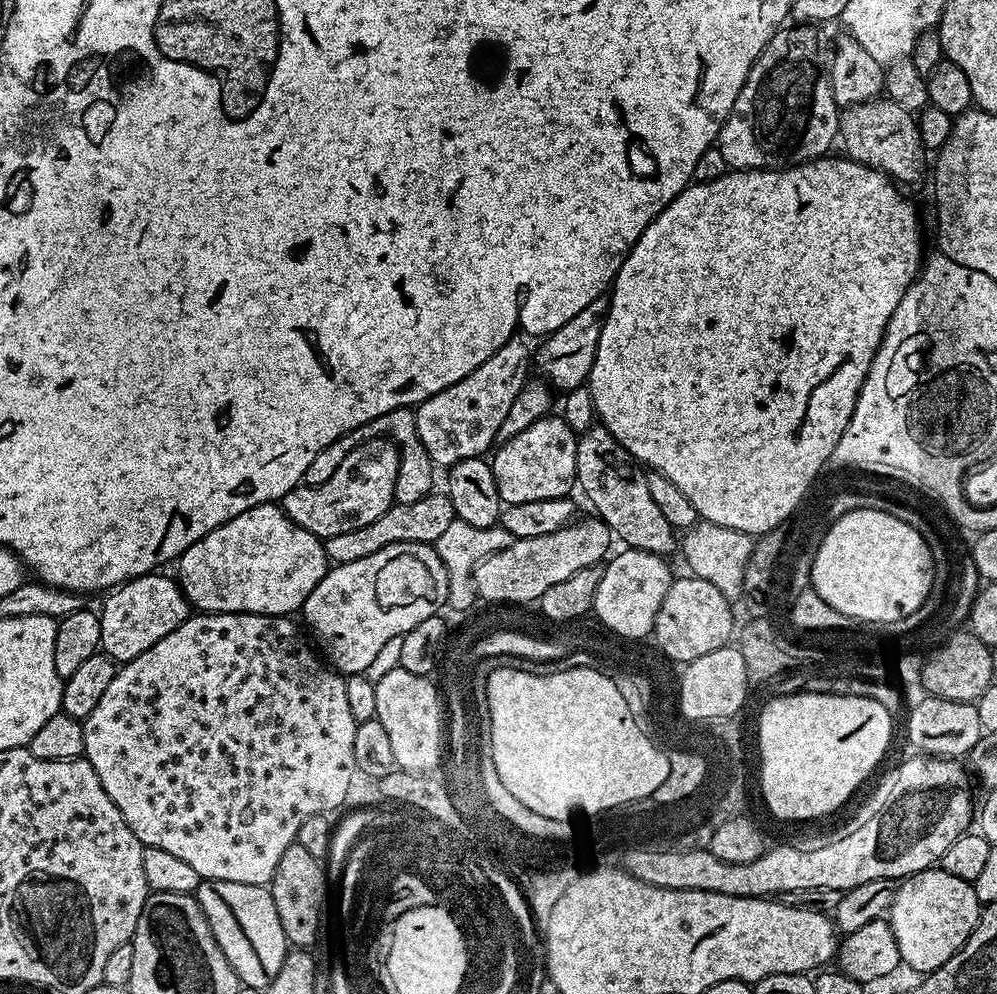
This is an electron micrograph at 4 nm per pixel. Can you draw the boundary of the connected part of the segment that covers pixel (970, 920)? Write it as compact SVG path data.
M933 866L899 881L886 919L898 940L901 961L919 974L927 974L940 968L967 942L981 911L980 899L969 881Z

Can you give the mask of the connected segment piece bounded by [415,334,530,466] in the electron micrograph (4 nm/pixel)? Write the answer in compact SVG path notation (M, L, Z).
M527 335L512 336L494 355L486 358L478 370L466 374L466 378L454 382L454 386L446 386L446 390L418 405L415 409L418 438L422 446L426 446L433 465L451 466L466 458L483 457L484 451L493 447L502 418L510 414L518 390L522 390L530 378L528 343Z

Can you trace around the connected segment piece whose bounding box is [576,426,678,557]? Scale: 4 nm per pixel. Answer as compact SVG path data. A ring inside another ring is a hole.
M603 426L588 428L583 433L579 433L576 441L576 484L584 491L586 499L592 503L592 508L597 517L603 520L604 525L612 531L613 537L617 541L621 540L621 545L637 548L643 552L653 552L655 556L667 557L668 552L677 551L678 532L666 522L666 517L662 515L662 510L658 510L654 498L650 498L650 486L646 486L646 472L637 461L610 434L610 430Z

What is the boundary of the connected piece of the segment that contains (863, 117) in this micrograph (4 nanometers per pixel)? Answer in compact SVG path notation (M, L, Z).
M887 96L843 109L839 118L839 139L849 159L884 172L895 183L916 184L924 176L928 154L918 134L916 116Z

